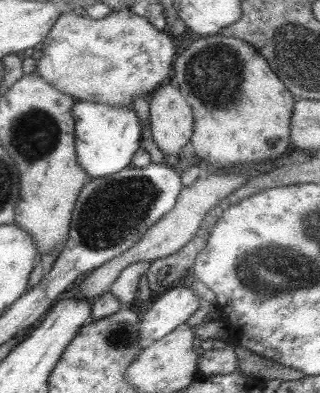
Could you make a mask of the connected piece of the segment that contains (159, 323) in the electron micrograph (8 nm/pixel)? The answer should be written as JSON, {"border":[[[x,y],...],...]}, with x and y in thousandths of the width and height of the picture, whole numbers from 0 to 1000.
{"border":[[[553,725],[469,766],[472,789],[438,804],[434,850],[456,875],[541,845],[628,781],[622,746],[600,730]]]}

